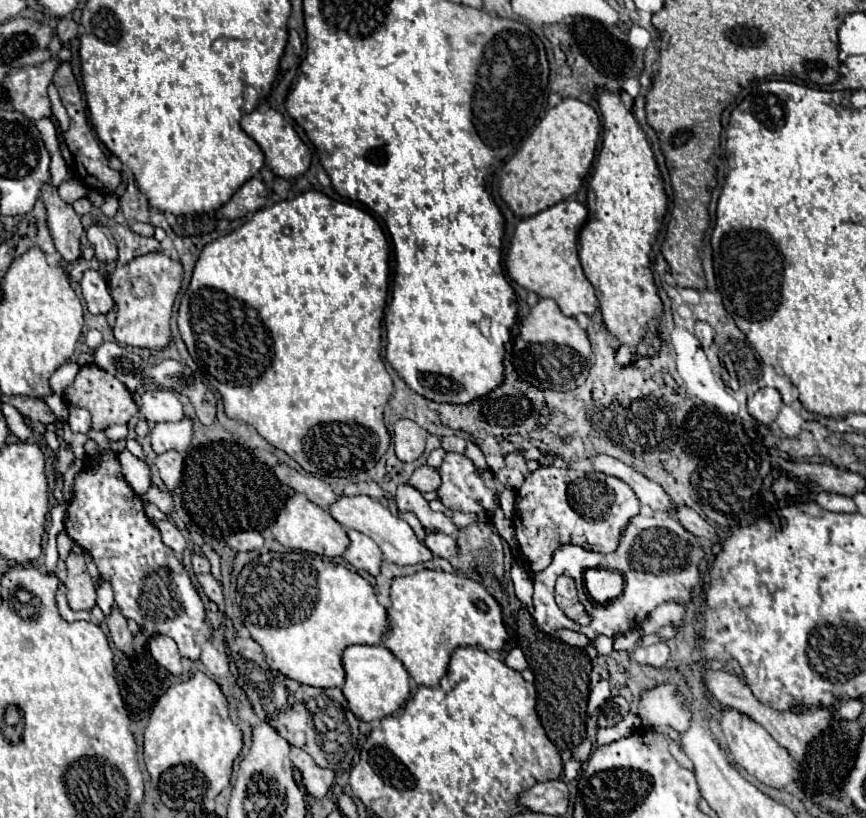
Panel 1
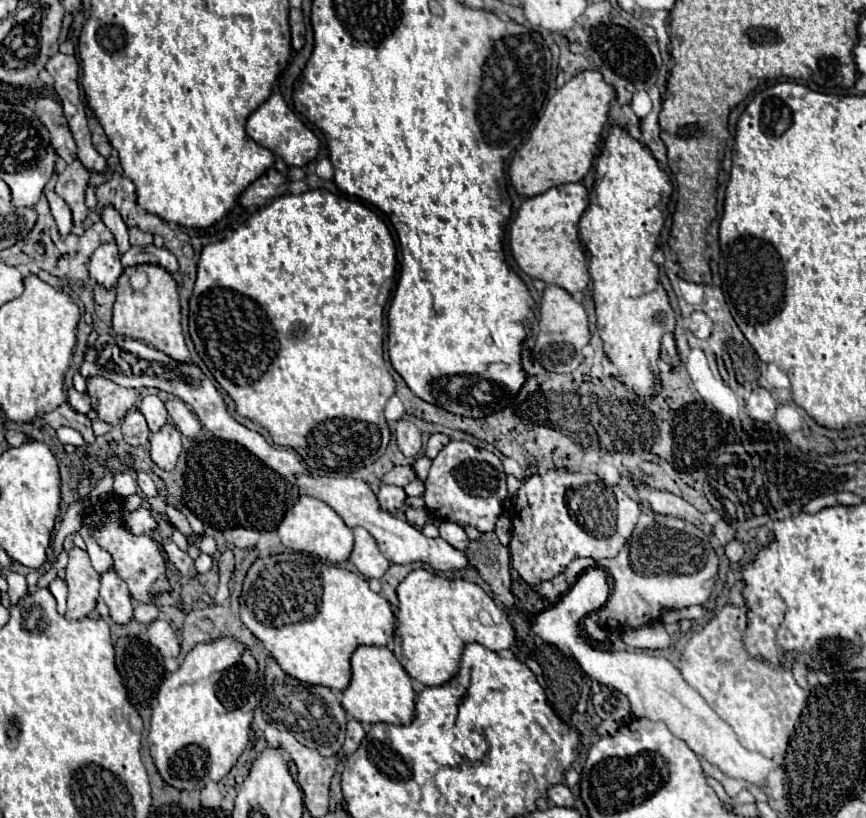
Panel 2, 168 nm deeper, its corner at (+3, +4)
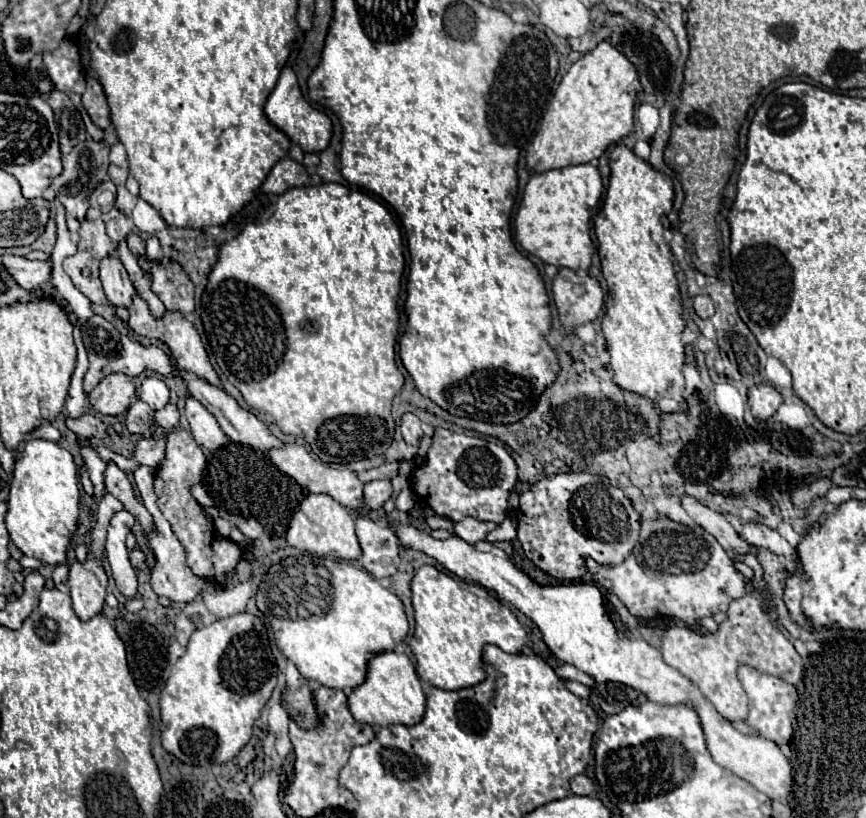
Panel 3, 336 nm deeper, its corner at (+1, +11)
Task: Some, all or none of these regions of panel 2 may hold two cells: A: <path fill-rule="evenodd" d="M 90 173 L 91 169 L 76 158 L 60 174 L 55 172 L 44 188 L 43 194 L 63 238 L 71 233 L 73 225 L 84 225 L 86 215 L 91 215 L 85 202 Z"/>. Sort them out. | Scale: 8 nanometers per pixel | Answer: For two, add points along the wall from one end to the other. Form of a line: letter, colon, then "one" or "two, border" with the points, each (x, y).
A: two, border (57, 174), (54, 191), (66, 203), (74, 224)

